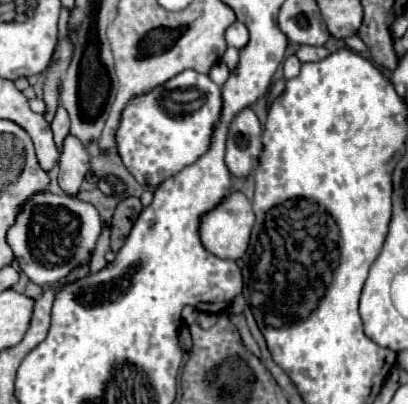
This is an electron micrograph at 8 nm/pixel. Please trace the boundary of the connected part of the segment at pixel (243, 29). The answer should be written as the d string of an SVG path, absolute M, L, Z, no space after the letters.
M235 22L235 24L227 30L225 38L227 38L227 44L229 44L229 46L241 50L241 48L249 42L249 30L247 30L247 26L245 26L243 22Z

